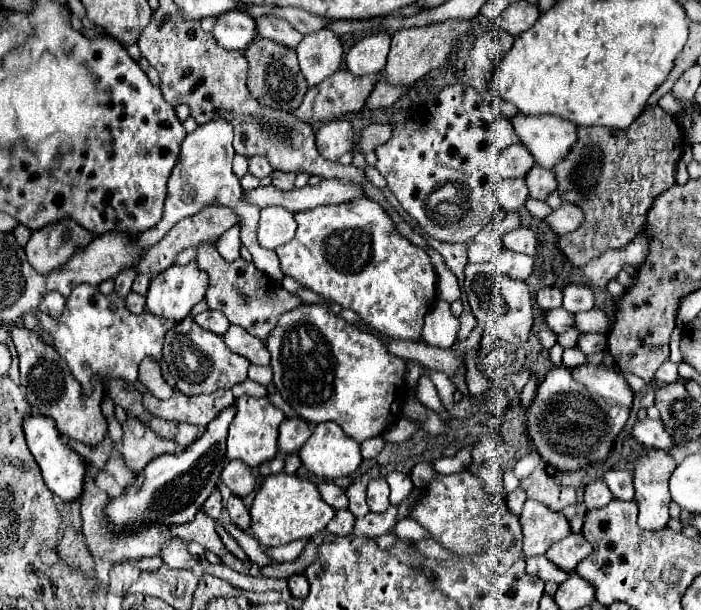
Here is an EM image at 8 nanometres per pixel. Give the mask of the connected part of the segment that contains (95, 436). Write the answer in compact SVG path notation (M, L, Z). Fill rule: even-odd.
M22 326L12 328L10 336L20 358L20 386L24 388L26 400L32 406L32 410L38 412L40 416L52 418L62 436L68 436L90 448L100 446L108 434L108 422L100 412L102 384L96 382L92 392L94 396L90 396L88 402L82 402L80 384L72 376L70 368L66 368L66 362L58 356L58 352L50 348L50 344L46 344L36 332L26 330Z

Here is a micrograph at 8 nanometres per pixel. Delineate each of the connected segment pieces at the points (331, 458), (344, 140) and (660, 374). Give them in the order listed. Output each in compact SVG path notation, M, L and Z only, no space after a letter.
M322 422L314 428L312 436L306 440L306 444L300 448L300 460L302 464L316 476L326 480L336 480L344 476L352 476L360 464L362 464L362 452L360 444L344 434L344 430L336 422Z
M332 120L316 132L316 148L328 160L336 162L342 154L354 150L354 132L348 120Z
M666 360L666 362L658 368L658 372L656 372L656 380L658 380L660 384L670 384L670 382L676 382L676 380L678 380L676 364L674 364L674 362L670 362L670 360Z

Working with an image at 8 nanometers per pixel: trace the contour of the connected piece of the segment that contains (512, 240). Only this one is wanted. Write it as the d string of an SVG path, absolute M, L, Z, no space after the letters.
M520 226L508 234L504 234L504 246L512 252L522 252L522 254L534 254L536 250L536 236L530 228Z

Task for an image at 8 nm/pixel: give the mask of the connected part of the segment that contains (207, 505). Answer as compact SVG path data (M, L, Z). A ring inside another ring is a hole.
M216 490L216 492L214 492L214 494L204 502L202 510L204 510L210 518L214 518L214 520L220 518L220 512L222 512L222 496L220 496L218 490Z

